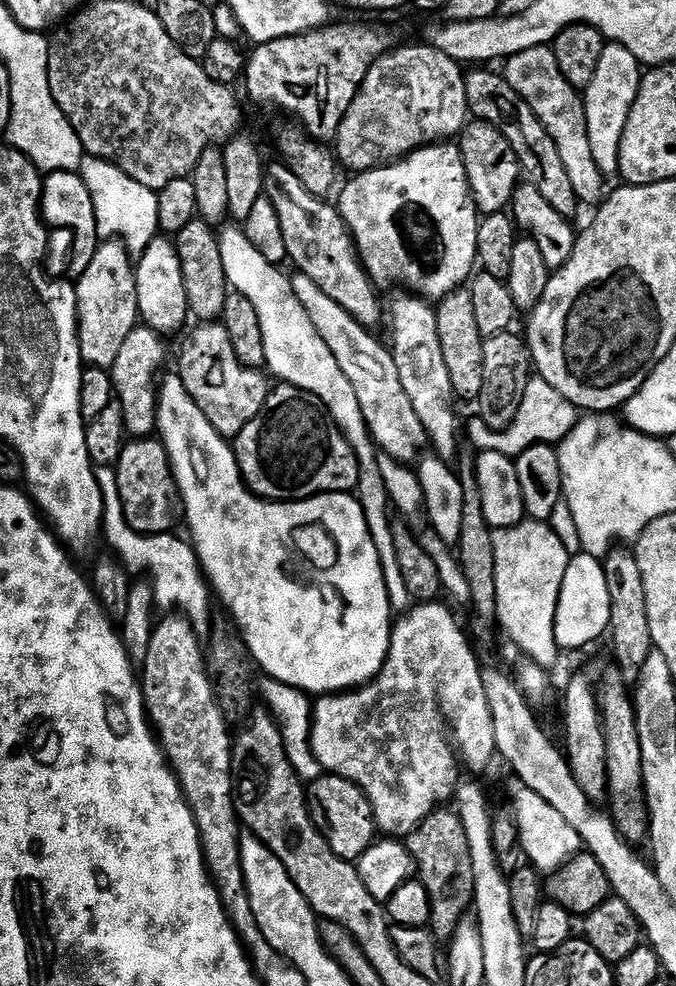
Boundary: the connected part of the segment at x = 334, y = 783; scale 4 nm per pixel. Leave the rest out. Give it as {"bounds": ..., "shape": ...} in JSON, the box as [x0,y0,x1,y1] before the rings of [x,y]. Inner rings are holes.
{"bounds":[307,774,378,862],"shape":[[[321,774],[318,779],[311,781],[307,793],[308,806],[312,809],[316,826],[323,832],[328,845],[334,850],[334,854],[338,854],[338,858],[355,862],[362,854],[366,854],[371,844],[376,843],[378,829],[372,803],[363,789],[354,782],[341,776]]]}

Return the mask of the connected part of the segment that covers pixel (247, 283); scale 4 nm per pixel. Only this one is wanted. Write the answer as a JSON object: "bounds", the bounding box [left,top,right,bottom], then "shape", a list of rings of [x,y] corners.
{"bounds":[218,227,364,429],"shape":[[[221,227],[218,232],[222,250],[222,267],[226,270],[229,289],[238,294],[246,294],[246,298],[250,298],[254,310],[258,313],[258,323],[262,326],[262,346],[266,346],[264,362],[267,371],[273,377],[276,375],[277,381],[293,384],[296,388],[301,388],[317,396],[339,428],[363,429],[364,419],[362,418],[362,406],[358,406],[358,394],[354,394],[354,386],[350,386],[350,378],[346,378],[346,374],[342,374],[342,366],[338,366],[338,358],[334,358],[334,354],[330,354],[330,346],[326,346],[326,342],[322,342],[322,334],[318,334],[318,330],[314,330],[314,322],[310,322],[310,314],[306,314],[302,302],[298,302],[298,294],[294,294],[291,279],[287,275],[284,277],[277,265],[266,262],[266,258],[262,258],[262,253],[251,244],[250,238],[246,238],[243,227],[226,227]]]}

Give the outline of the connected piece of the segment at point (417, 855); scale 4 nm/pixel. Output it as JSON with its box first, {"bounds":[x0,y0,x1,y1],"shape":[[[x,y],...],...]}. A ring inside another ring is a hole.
{"bounds":[406,806,474,942],"shape":[[[448,806],[437,807],[435,812],[431,812],[406,837],[408,849],[418,867],[418,879],[421,884],[426,886],[426,890],[430,894],[430,902],[432,903],[430,931],[441,942],[451,941],[453,934],[458,930],[458,926],[474,908],[474,862],[470,862],[470,842],[466,842],[466,826],[462,824],[459,811],[449,808]]]}

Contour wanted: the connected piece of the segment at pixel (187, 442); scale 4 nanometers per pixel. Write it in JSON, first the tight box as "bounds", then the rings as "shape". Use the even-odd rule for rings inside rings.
{"bounds":[156,375,394,694],"shape":[[[165,375],[158,384],[160,397],[156,411],[156,432],[158,439],[166,446],[168,457],[172,463],[172,473],[176,479],[182,501],[182,516],[185,521],[188,519],[188,528],[192,531],[190,543],[196,549],[196,556],[211,591],[216,596],[217,594],[220,595],[221,602],[229,608],[227,611],[230,613],[240,635],[248,643],[248,649],[253,661],[258,665],[259,671],[261,673],[264,671],[265,677],[281,680],[282,683],[294,686],[305,694],[313,694],[312,692],[316,692],[315,694],[335,694],[368,684],[378,675],[388,660],[394,613],[390,606],[390,598],[386,594],[380,551],[378,546],[374,546],[374,538],[370,538],[370,530],[359,499],[346,492],[323,492],[321,496],[310,496],[307,500],[293,500],[291,502],[261,500],[244,485],[233,445],[225,437],[220,436],[218,430],[214,430],[214,426],[210,426],[206,414],[202,414],[202,410],[198,410],[198,406],[194,402],[194,398],[190,398],[180,375],[167,376]]]}

